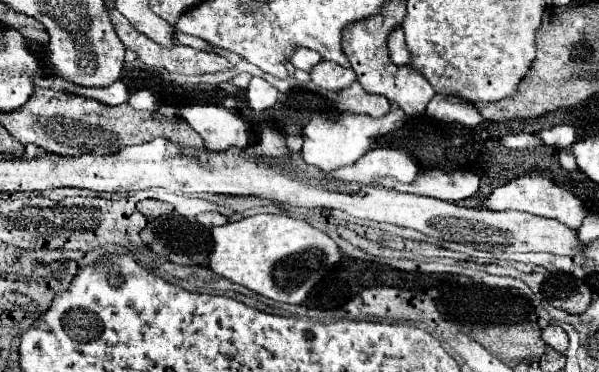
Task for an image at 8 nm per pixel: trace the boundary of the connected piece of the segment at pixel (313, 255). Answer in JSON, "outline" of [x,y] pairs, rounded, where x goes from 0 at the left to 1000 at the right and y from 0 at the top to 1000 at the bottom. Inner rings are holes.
{"outline":[[[424,578],[354,616],[357,675],[347,718],[387,761],[471,815],[508,815],[524,766],[571,702],[568,664],[511,594],[481,578]]]}

